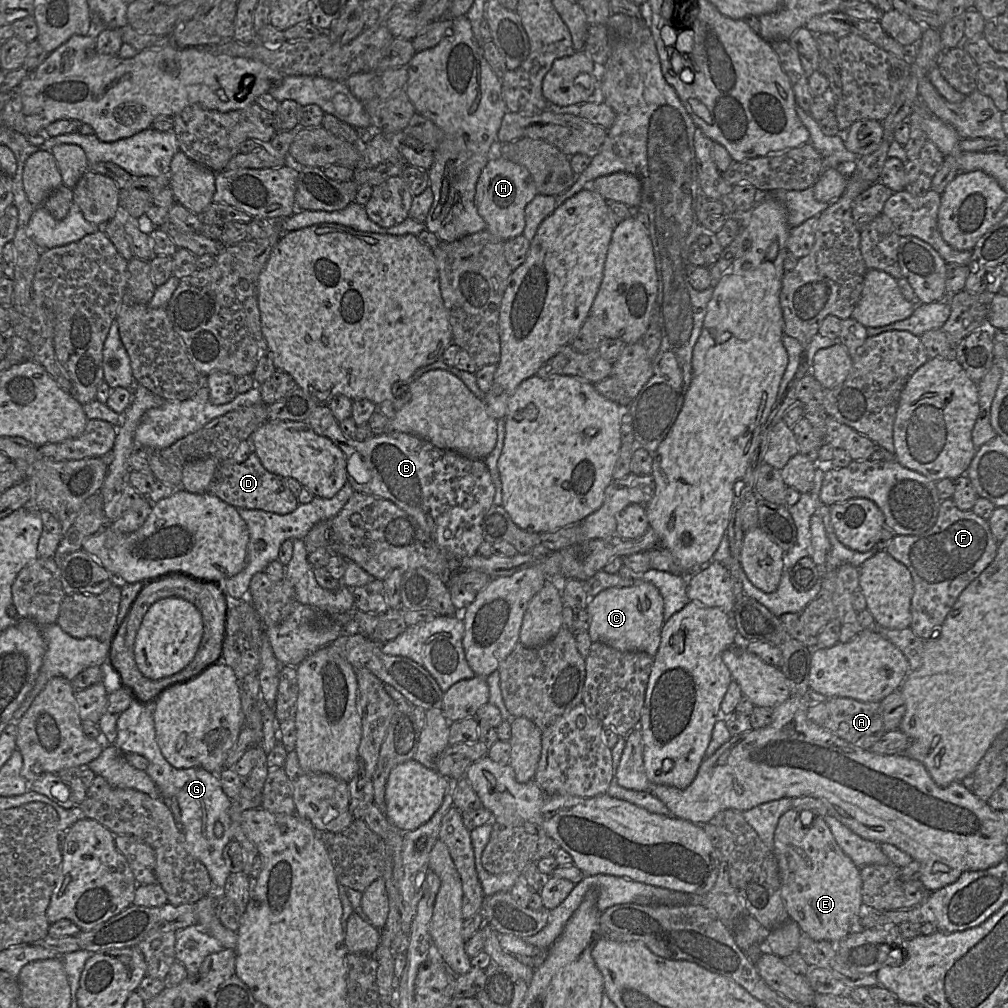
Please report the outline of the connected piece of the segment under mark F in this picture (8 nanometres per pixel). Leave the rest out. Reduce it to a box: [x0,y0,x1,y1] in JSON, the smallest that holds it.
[885,499,999,640]

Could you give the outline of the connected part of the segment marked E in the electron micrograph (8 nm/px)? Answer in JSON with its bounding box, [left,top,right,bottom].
[774,808,865,944]

